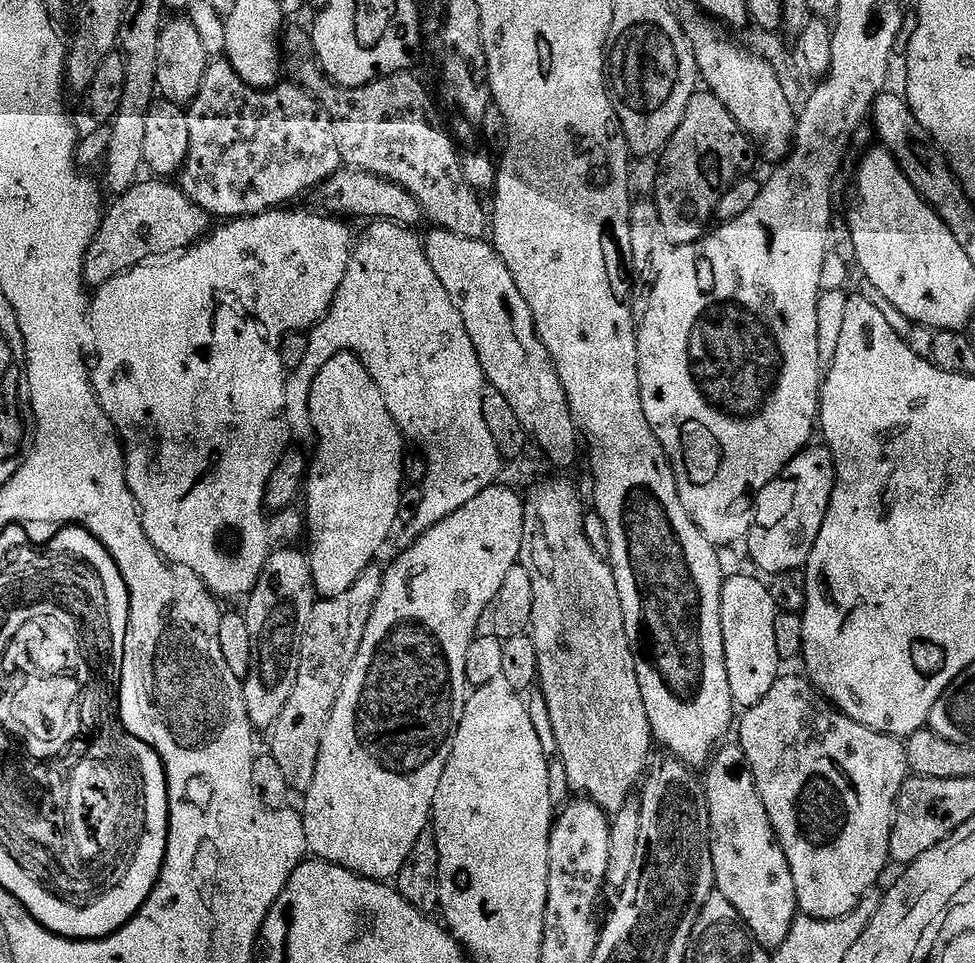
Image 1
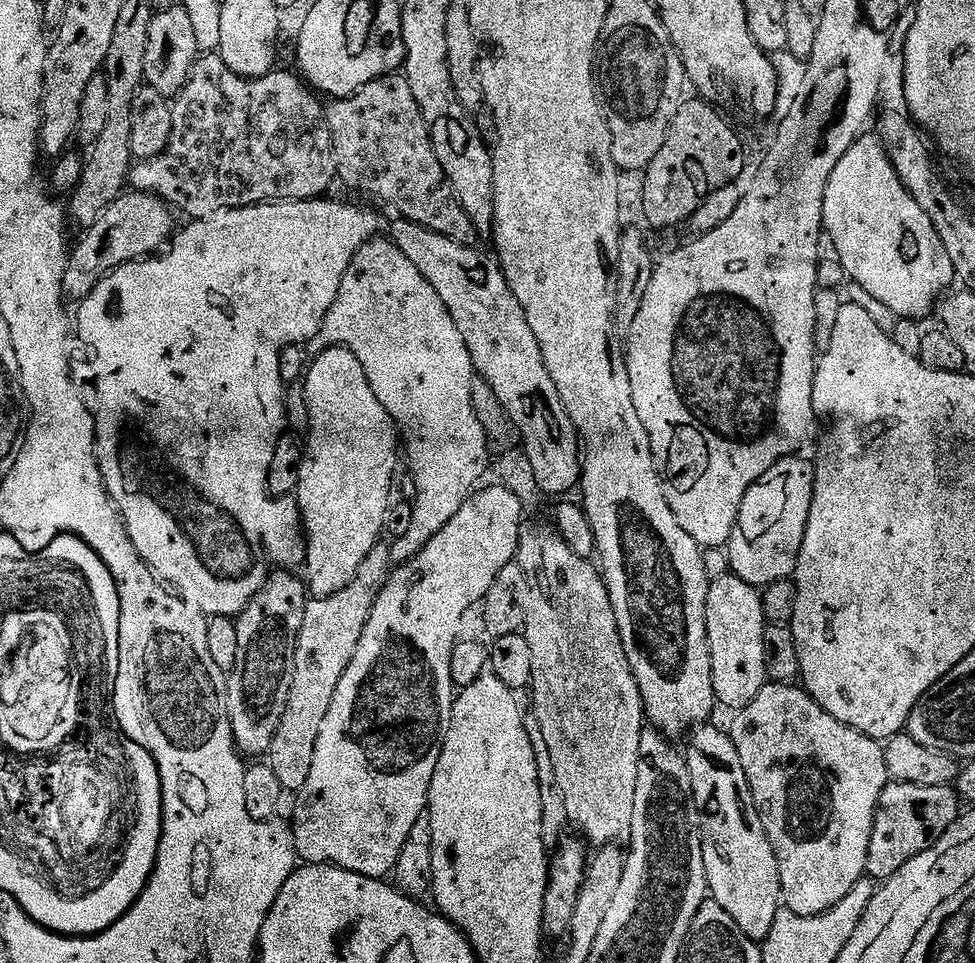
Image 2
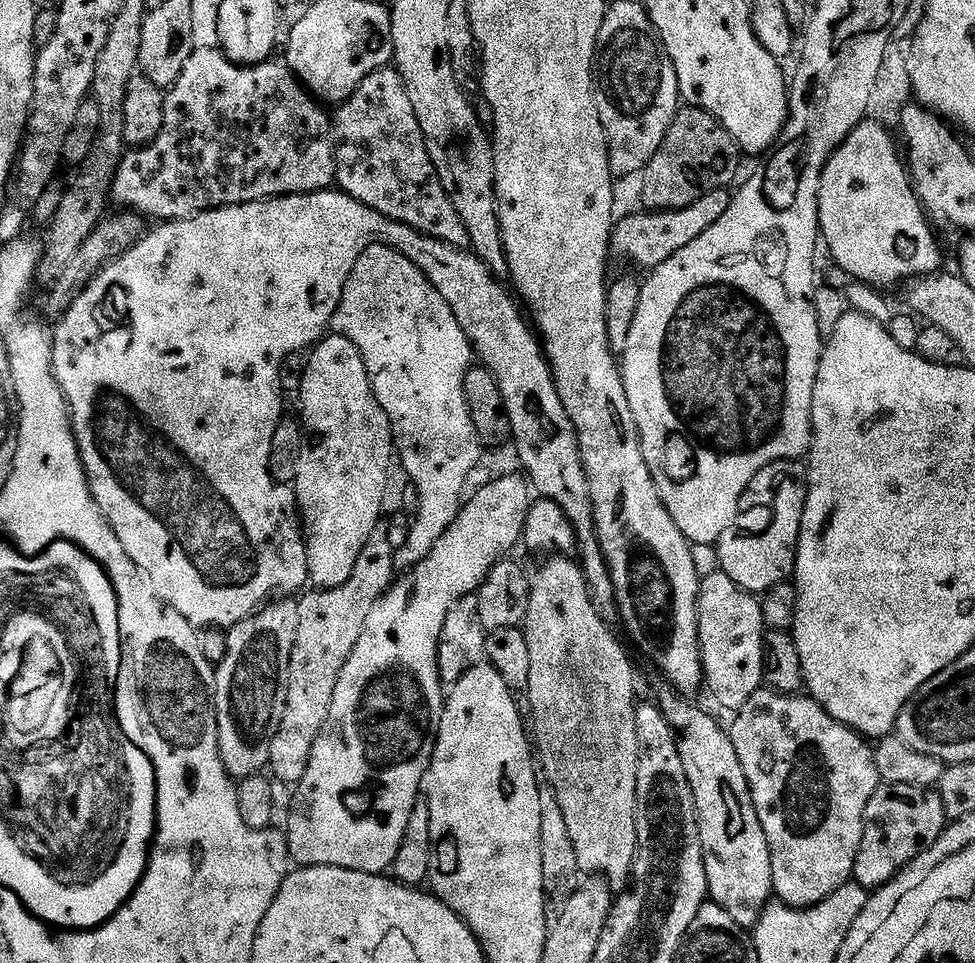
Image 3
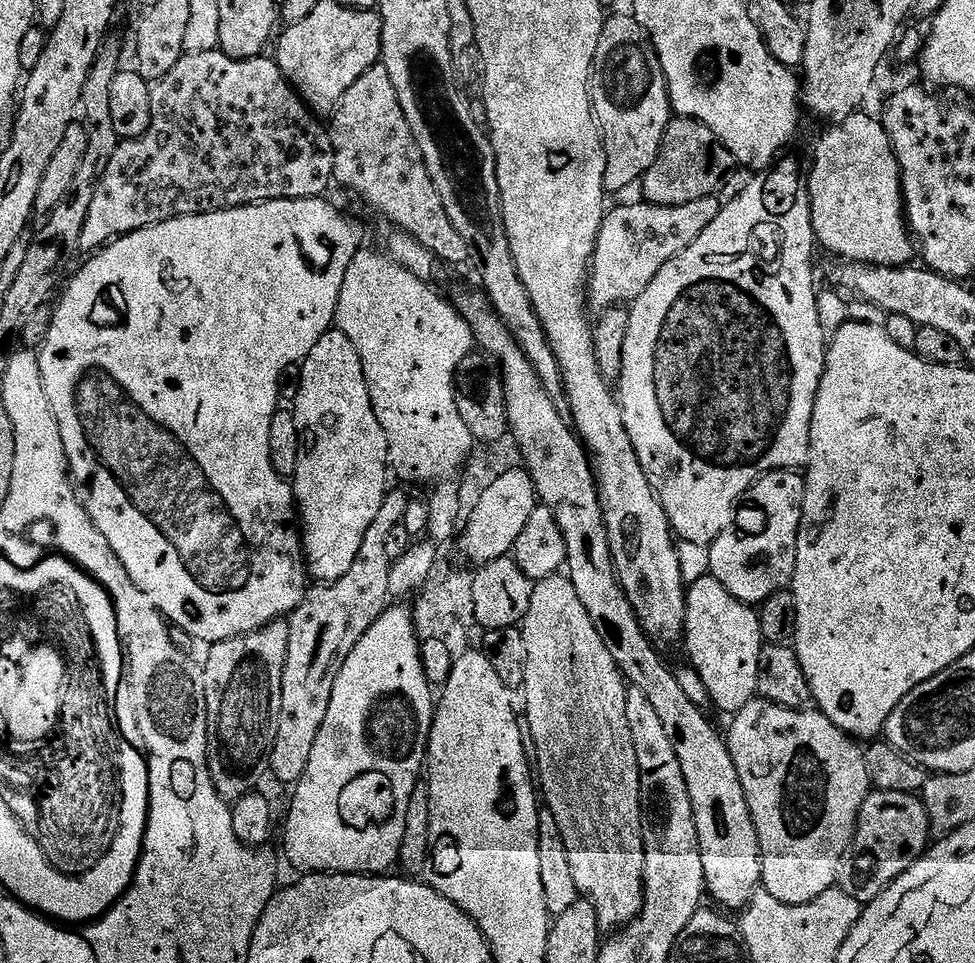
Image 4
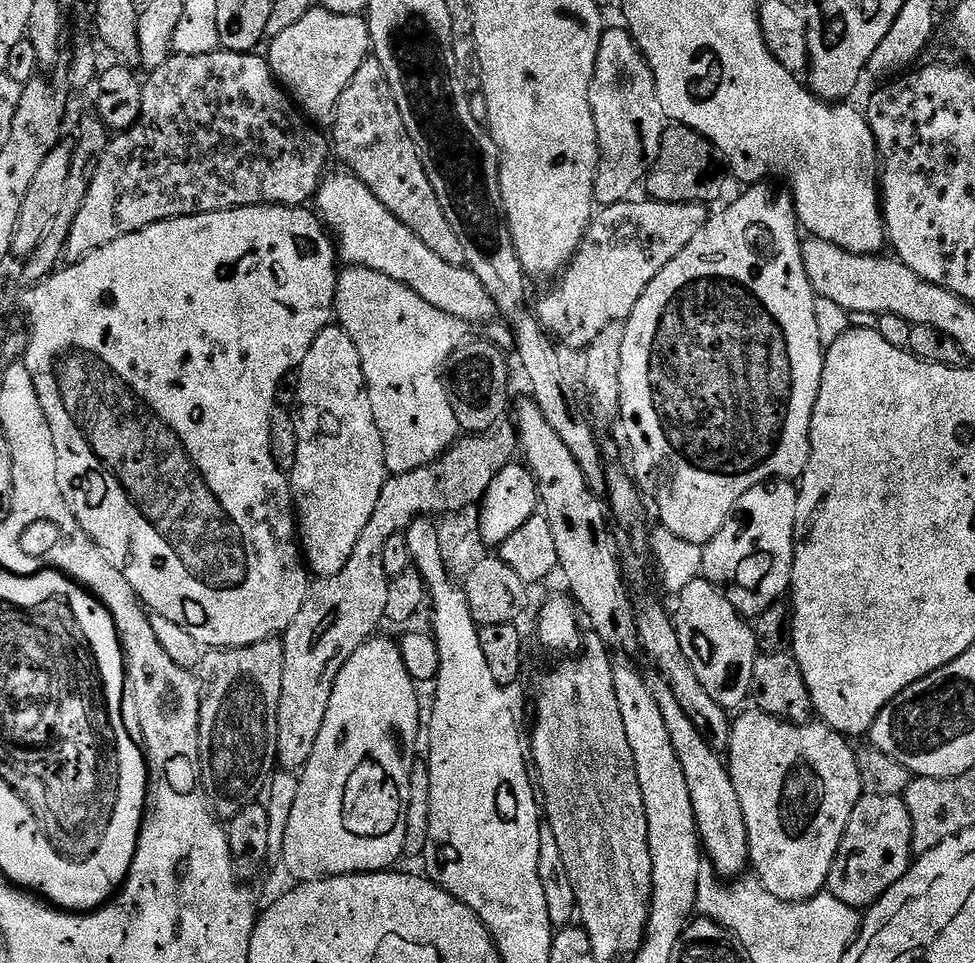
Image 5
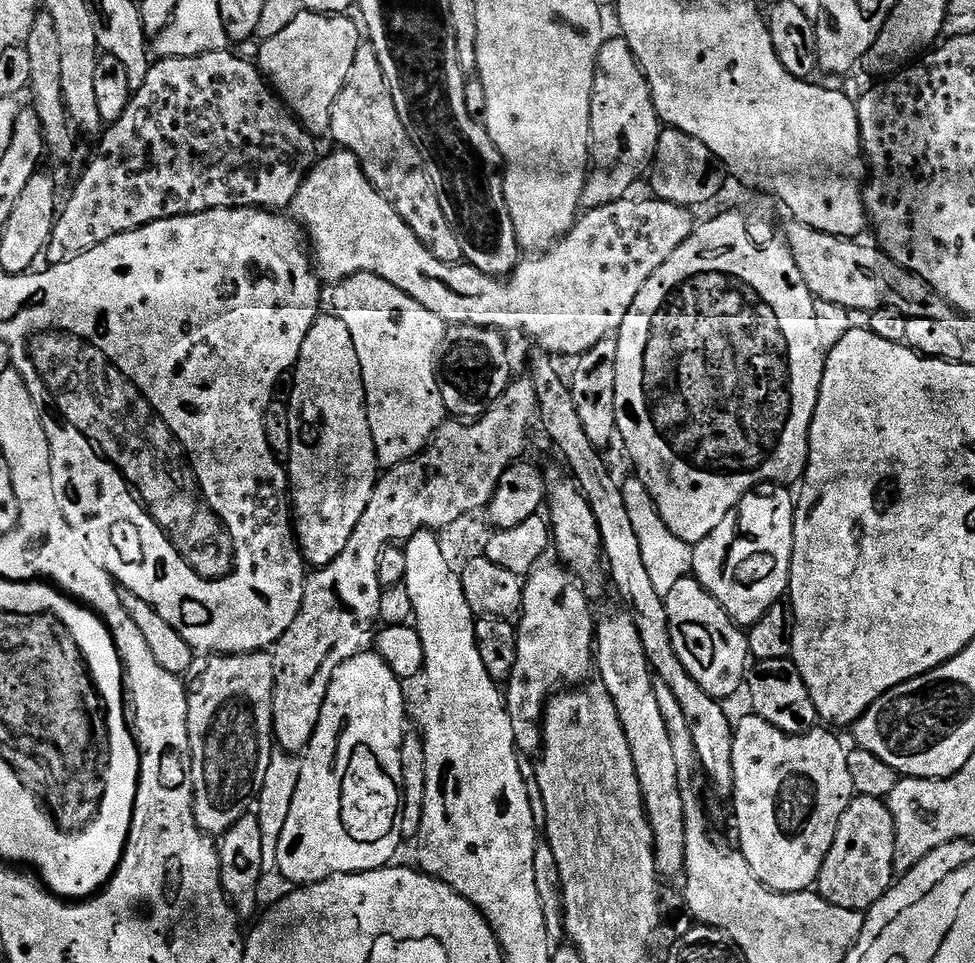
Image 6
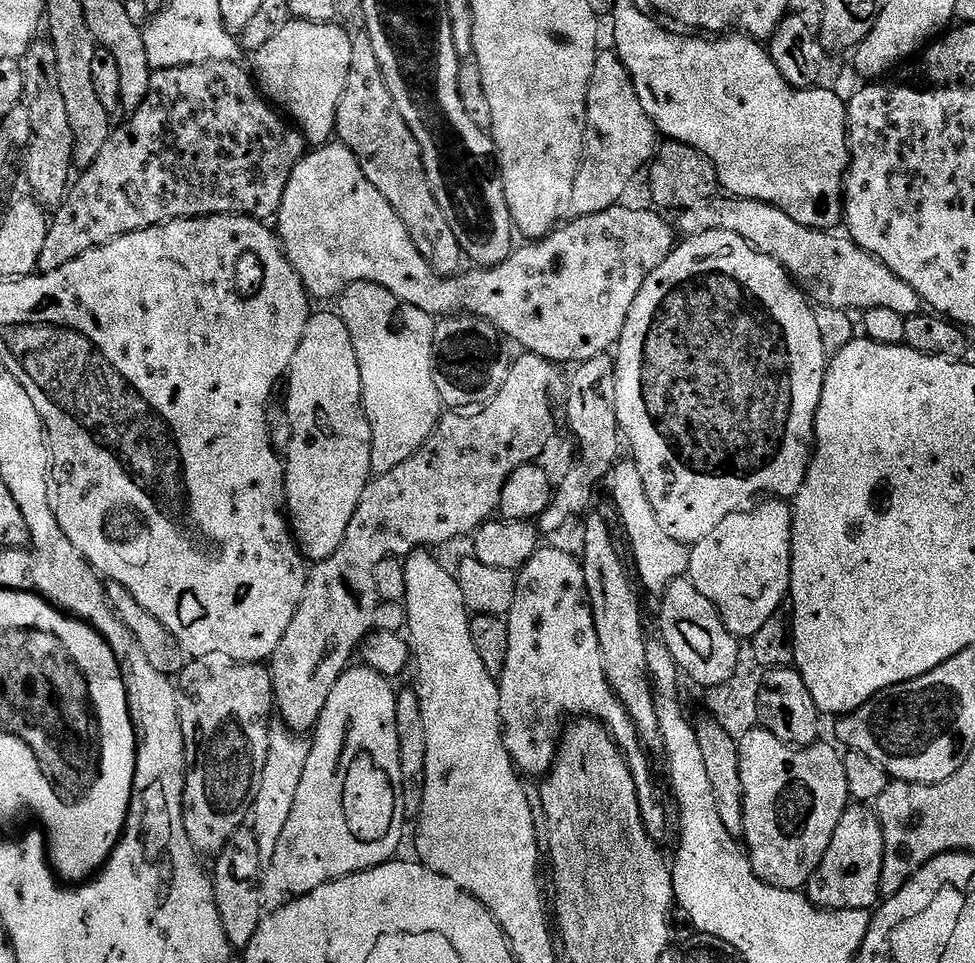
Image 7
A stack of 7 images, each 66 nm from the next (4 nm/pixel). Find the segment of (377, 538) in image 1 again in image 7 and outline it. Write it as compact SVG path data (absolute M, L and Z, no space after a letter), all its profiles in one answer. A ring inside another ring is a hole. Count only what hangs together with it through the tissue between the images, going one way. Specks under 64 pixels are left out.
M335 311L309 315L306 334L292 359L286 376L288 400L286 407L293 423L293 440L284 460L284 494L286 515L293 537L308 562L330 558L342 538L346 538L346 526L358 510L358 502L373 479L372 427L364 409L362 374L358 366L358 354L354 354L354 342L346 322Z

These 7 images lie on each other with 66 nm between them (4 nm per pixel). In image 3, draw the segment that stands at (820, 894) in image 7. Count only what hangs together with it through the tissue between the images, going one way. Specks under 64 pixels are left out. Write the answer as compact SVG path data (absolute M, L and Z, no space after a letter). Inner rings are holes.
M881 783L866 806L862 842L852 872L855 883L869 890L890 883L911 860L938 842L948 823L939 791Z

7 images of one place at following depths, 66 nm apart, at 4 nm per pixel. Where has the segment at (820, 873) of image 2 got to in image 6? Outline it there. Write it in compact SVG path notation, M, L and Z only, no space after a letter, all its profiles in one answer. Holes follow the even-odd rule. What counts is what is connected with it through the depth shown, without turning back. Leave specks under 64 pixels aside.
M748 714L734 724L734 790L730 797L736 811L738 850L750 862L756 877L778 893L800 893L815 887L822 862L834 846L838 822L846 814L852 797L857 795L854 778L850 776L849 749L824 726L816 726L800 735L784 733L760 716Z

